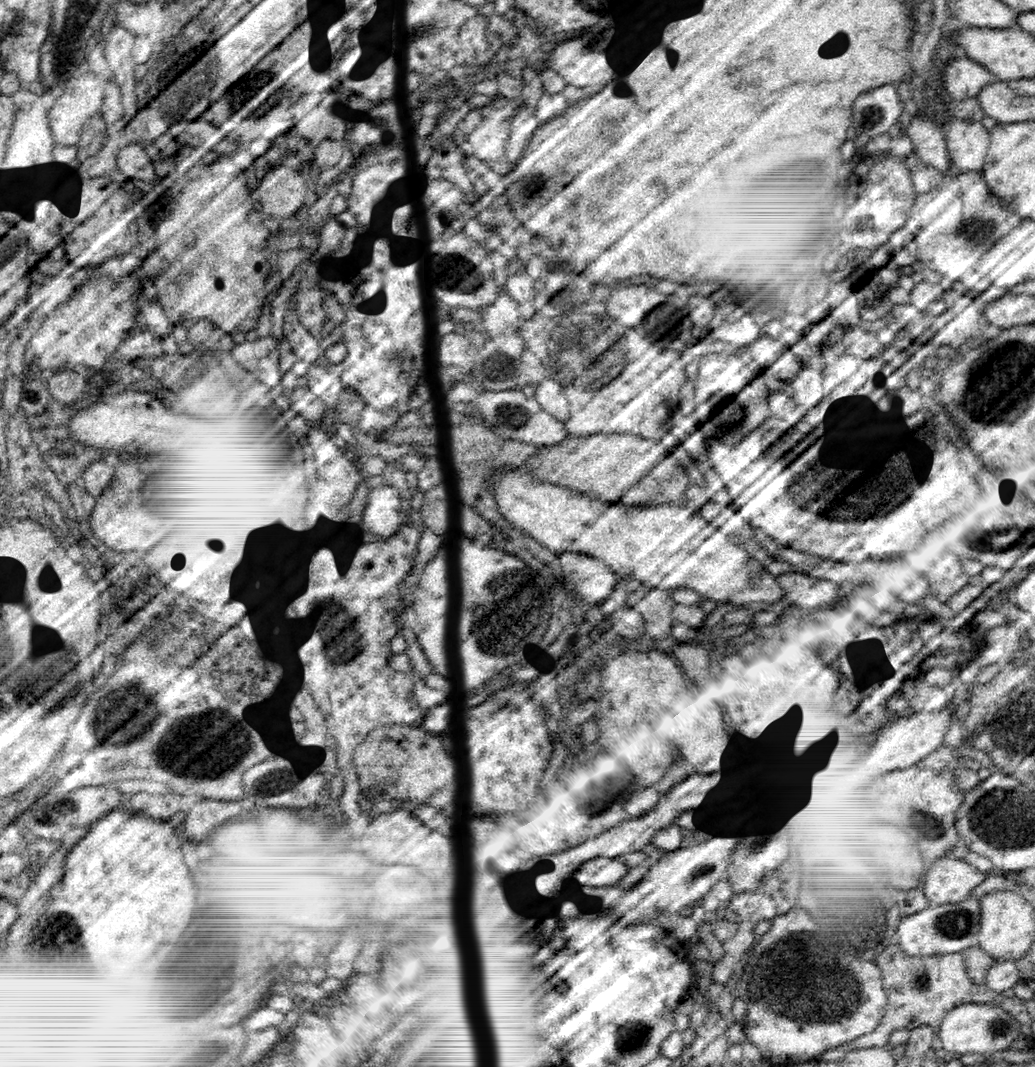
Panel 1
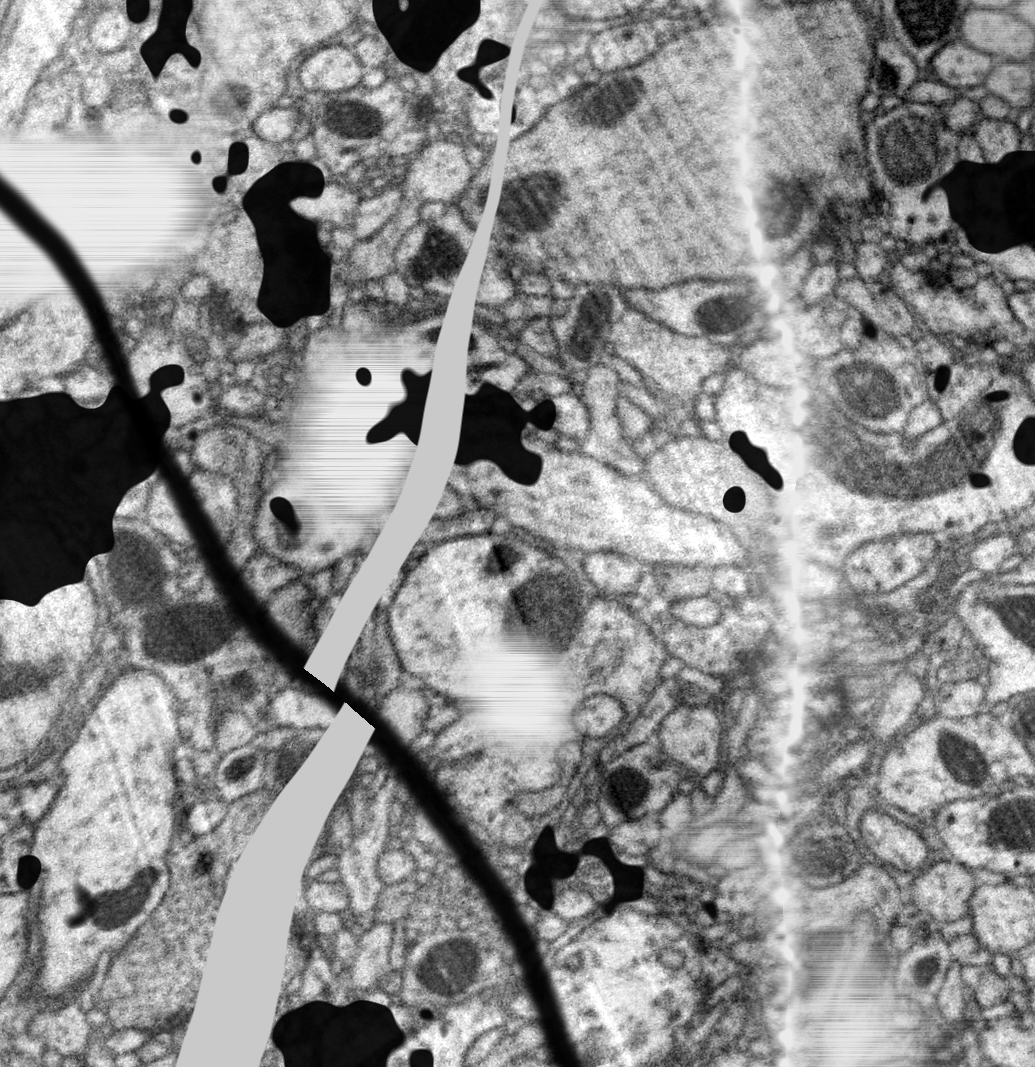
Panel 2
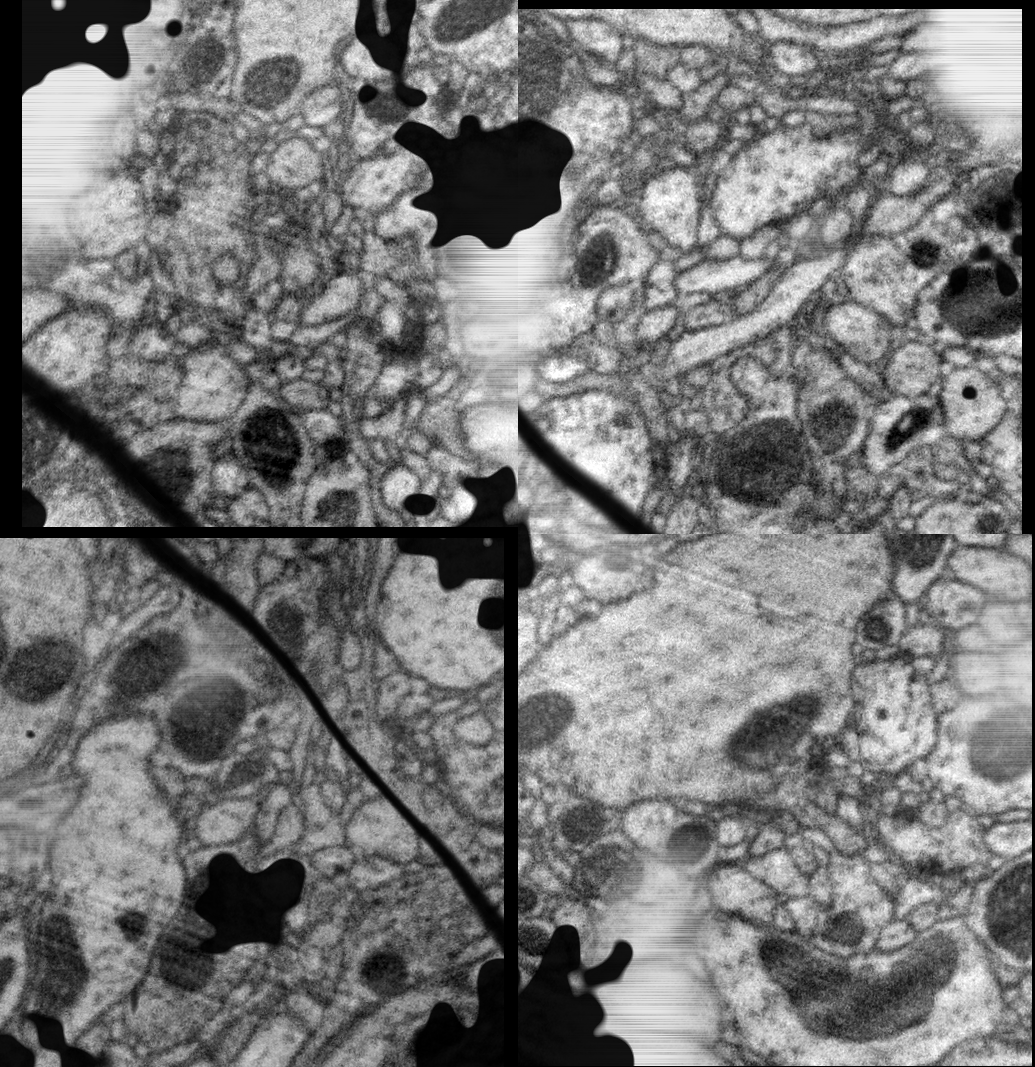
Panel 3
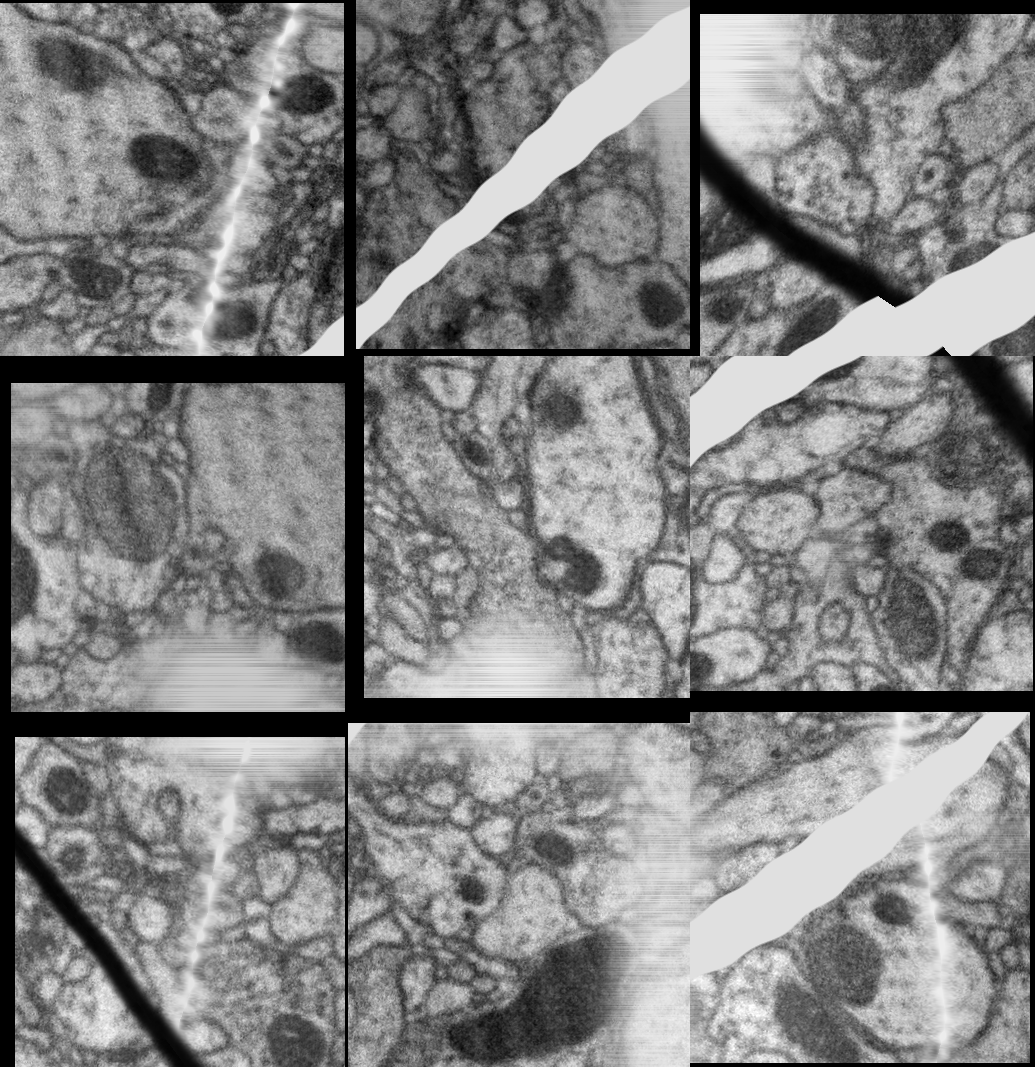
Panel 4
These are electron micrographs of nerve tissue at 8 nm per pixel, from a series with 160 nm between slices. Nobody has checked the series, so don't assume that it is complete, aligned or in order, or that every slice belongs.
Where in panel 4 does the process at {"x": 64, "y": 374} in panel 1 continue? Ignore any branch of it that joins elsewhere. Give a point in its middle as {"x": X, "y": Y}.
{"x": 589, "y": 809}

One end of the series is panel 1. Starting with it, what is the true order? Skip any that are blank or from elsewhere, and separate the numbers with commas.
1, 3, 2, 4

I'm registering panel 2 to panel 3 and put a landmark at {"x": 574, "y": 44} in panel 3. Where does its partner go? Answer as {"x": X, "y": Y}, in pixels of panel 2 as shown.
{"x": 595, "y": 585}

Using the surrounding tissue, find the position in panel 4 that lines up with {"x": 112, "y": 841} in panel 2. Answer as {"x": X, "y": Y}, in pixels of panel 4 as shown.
{"x": 587, "y": 518}

